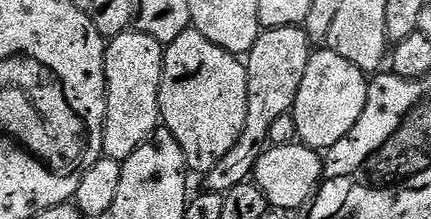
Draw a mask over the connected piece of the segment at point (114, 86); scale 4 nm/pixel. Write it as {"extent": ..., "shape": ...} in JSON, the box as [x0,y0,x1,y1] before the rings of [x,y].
{"extent":[103,34,165,164],"shape":[[[120,34],[105,45],[106,116],[104,117],[103,157],[123,164],[161,125],[160,85],[164,71],[165,47],[145,34]]]}

